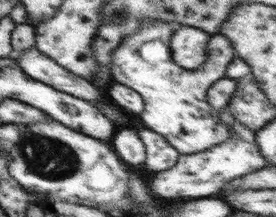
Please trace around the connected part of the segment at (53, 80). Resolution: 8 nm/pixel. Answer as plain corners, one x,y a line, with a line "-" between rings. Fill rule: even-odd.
35,47
20,53
16,60
29,77
42,81
56,90
85,101
104,101
105,99
109,101
106,92
99,91
95,85
89,83
90,80
77,77
74,73
61,67
56,61
51,60
50,57
43,55

